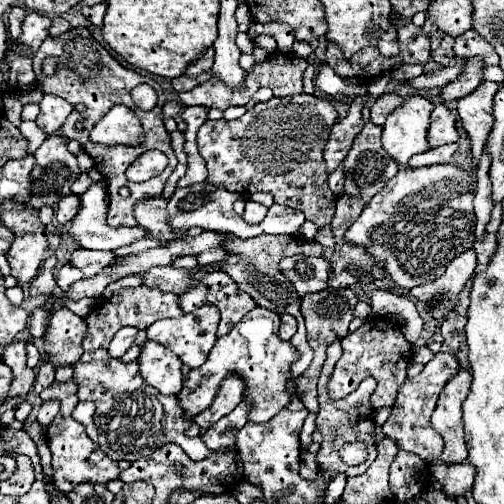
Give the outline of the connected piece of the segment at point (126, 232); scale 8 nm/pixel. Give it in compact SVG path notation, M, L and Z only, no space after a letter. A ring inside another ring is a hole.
M96 180L82 196L82 208L70 226L70 234L78 242L78 246L88 250L116 250L120 246L128 246L136 240L150 236L150 232L142 226L136 228L110 228L104 222L104 200L106 190Z

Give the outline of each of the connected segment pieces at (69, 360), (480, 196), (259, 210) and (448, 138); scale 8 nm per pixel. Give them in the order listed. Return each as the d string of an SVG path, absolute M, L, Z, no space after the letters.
M68 308L58 310L42 336L44 362L52 362L56 370L62 366L74 366L82 356L82 338L86 332L88 324L82 316Z
M484 148L484 154L476 168L476 194L474 194L474 212L476 212L476 240L486 236L486 226L490 222L494 200L492 200L492 184L490 184L490 156Z
M248 200L248 202L246 202L246 210L244 210L242 218L244 218L248 224L260 224L260 222L264 220L266 212L268 212L268 208L266 208L266 206L256 204L256 202Z
M438 104L430 116L428 144L430 144L430 148L438 148L438 146L444 146L444 144L450 144L456 140L458 140L456 116L448 110L446 104Z

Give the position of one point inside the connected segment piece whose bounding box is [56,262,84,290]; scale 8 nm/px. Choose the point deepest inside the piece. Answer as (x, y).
(67, 274)

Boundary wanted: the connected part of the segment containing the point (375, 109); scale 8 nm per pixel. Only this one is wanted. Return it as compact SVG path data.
M382 94L382 96L378 96L378 98L374 100L372 108L370 108L370 112L372 112L372 122L378 124L378 126L382 126L382 124L386 122L388 112L394 110L400 102L402 102L402 98L396 96L396 94Z

